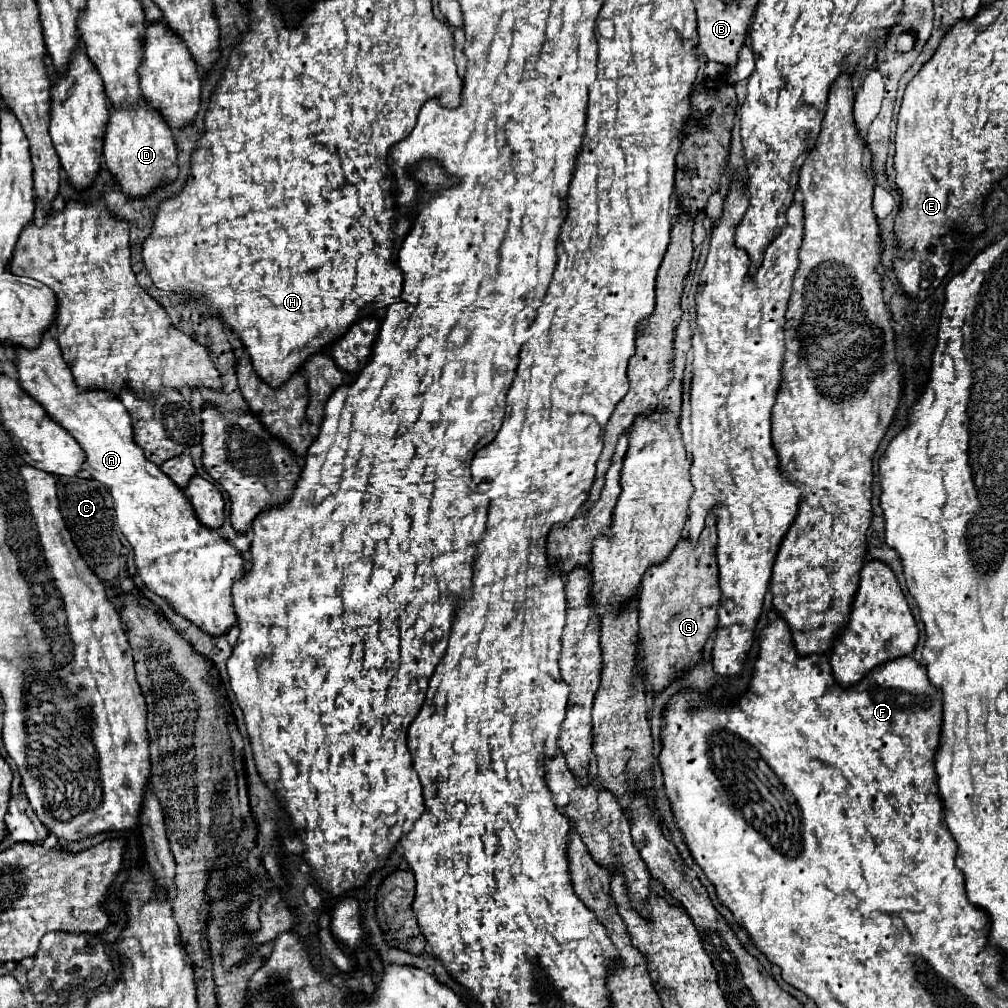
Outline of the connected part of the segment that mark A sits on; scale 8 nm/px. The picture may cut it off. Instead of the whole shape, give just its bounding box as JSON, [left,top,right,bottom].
[15,329,245,635]

